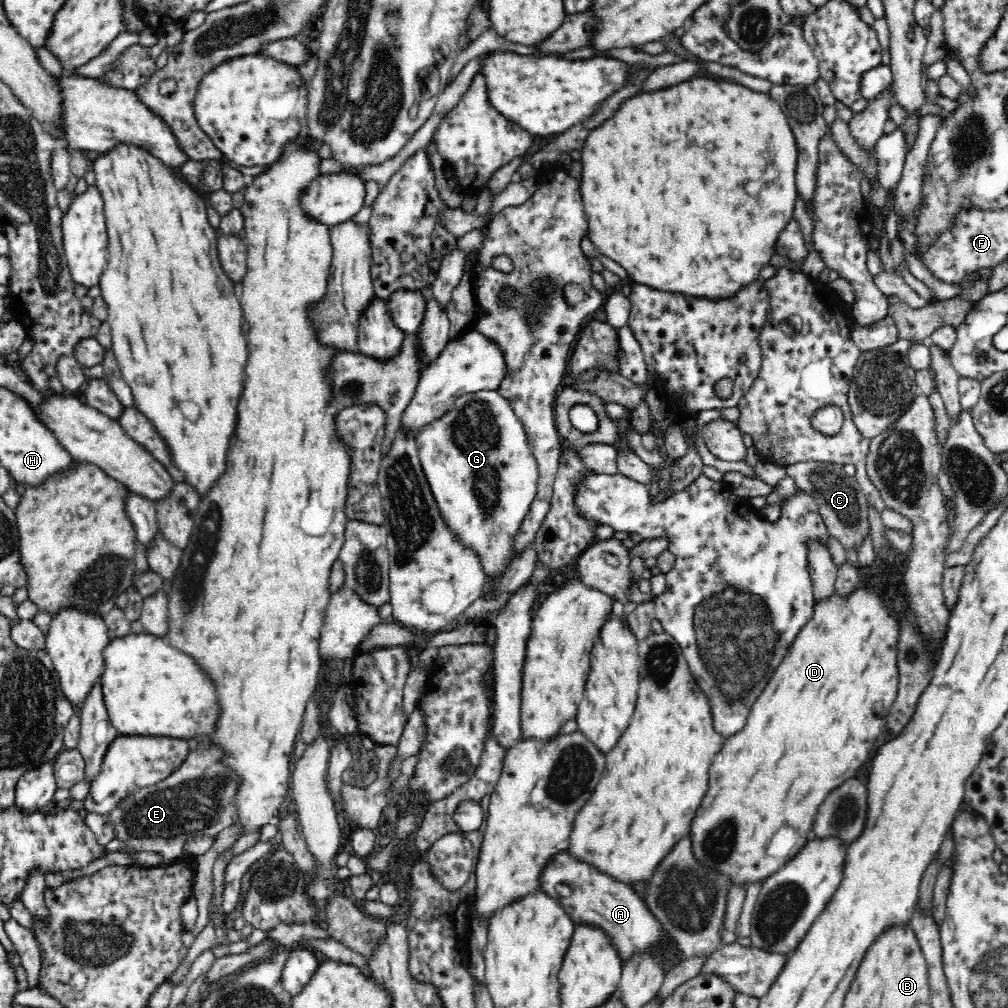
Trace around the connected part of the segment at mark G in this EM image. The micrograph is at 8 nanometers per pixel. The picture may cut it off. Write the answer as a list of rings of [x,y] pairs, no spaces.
[[[479,391],[472,392],[468,395],[464,395],[459,398],[455,403],[454,410],[445,414],[443,418],[437,419],[432,425],[425,427],[423,432],[416,436],[415,438],[417,444],[417,451],[419,454],[419,461],[421,462],[424,474],[430,483],[431,490],[433,491],[433,496],[439,505],[440,512],[444,512],[444,516],[448,516],[448,527],[470,547],[476,549],[476,553],[480,555],[482,559],[482,567],[486,571],[486,576],[494,575],[496,573],[502,573],[506,570],[505,564],[507,561],[507,556],[509,555],[509,550],[511,549],[511,542],[515,537],[516,529],[520,522],[523,521],[524,515],[530,510],[531,503],[534,502],[534,498],[537,494],[537,480],[539,477],[539,472],[537,471],[537,462],[530,450],[528,444],[528,438],[526,437],[526,432],[522,423],[518,420],[513,408],[504,397],[498,394],[497,391]]]

